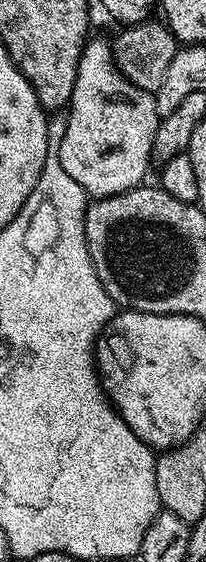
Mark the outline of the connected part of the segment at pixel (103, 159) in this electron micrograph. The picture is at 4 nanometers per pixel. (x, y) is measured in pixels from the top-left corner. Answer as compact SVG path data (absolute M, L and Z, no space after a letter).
M95 37L85 44L80 56L72 99L66 106L68 122L66 135L62 135L59 159L62 167L66 167L66 175L70 175L70 179L74 179L74 183L78 183L78 187L82 187L89 198L99 199L135 189L147 178L144 176L148 173L148 165L153 164L154 135L160 125L161 115L156 109L155 96L120 74L112 59L111 44Z

